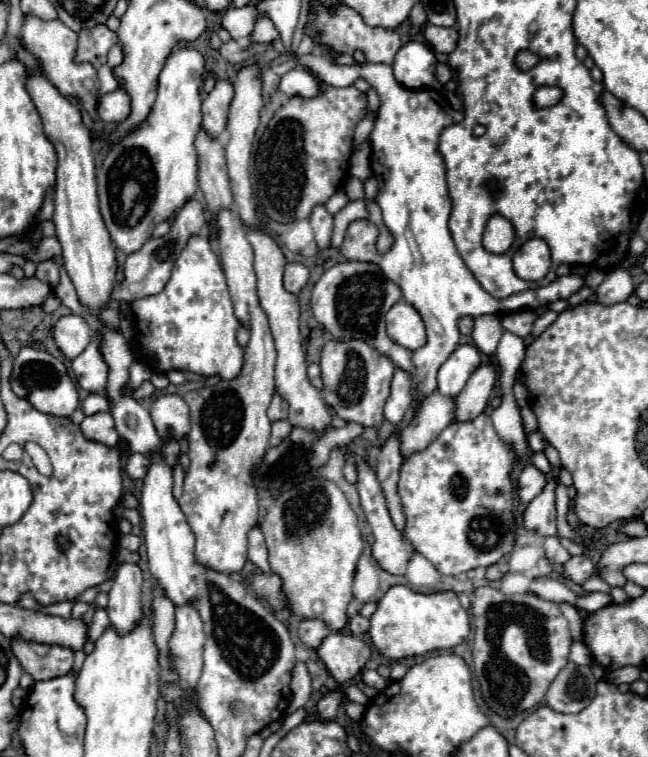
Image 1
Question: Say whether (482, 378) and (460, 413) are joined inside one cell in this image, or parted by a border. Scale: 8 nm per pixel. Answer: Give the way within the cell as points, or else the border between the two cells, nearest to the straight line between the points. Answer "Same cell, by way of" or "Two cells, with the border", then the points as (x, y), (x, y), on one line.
Same cell, by way of (474, 384)

